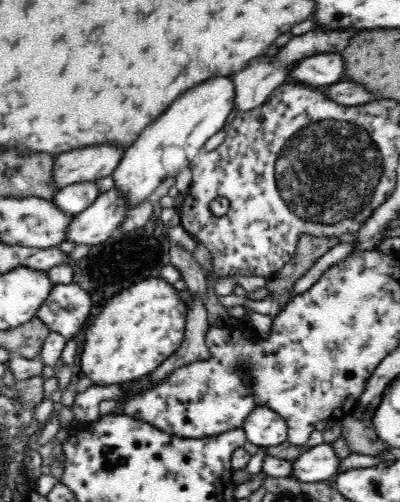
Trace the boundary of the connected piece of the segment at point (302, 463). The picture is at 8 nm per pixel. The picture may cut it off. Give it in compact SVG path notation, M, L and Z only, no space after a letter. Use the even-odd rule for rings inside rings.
M323 442L295 459L291 479L301 483L327 481L337 473L340 465L341 459L332 444Z

